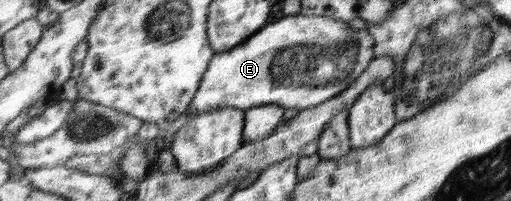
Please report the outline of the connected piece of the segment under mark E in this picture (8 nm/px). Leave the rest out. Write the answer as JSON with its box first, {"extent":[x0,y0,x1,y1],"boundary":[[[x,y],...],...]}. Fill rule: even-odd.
{"extent":[188,16,375,117],"boundary":[[[285,16],[258,33],[244,45],[211,60],[188,108],[189,117],[222,108],[246,112],[267,105],[299,111],[319,107],[347,90],[375,59],[375,40],[368,30],[352,29],[331,17]]]}

